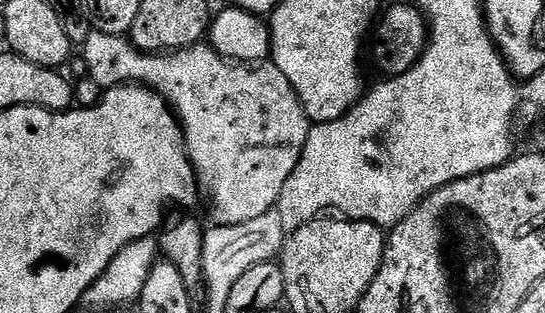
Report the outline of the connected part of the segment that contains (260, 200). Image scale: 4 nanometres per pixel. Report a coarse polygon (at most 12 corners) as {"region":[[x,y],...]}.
{"region":[[94,30],[87,75],[171,105],[212,221],[272,211],[313,127],[289,78]]}

